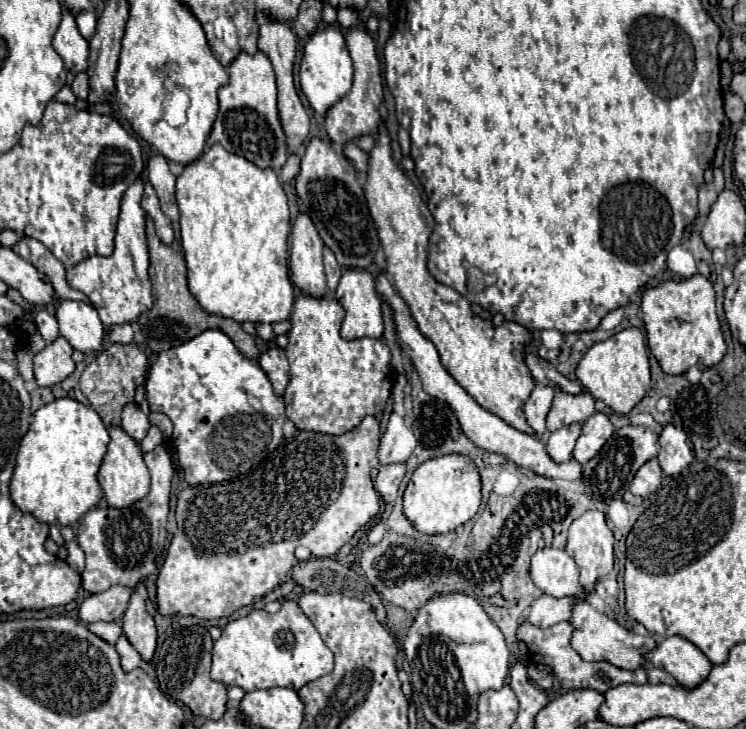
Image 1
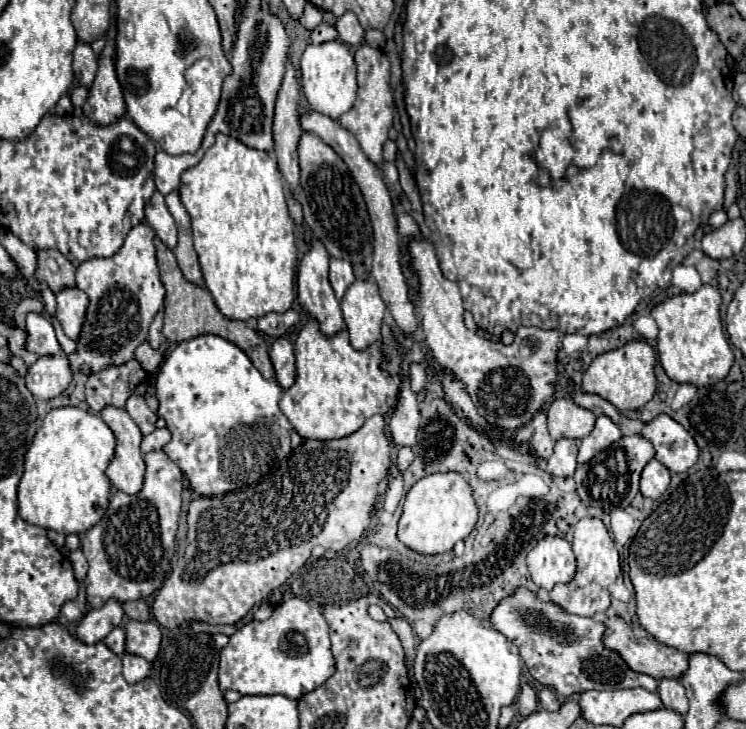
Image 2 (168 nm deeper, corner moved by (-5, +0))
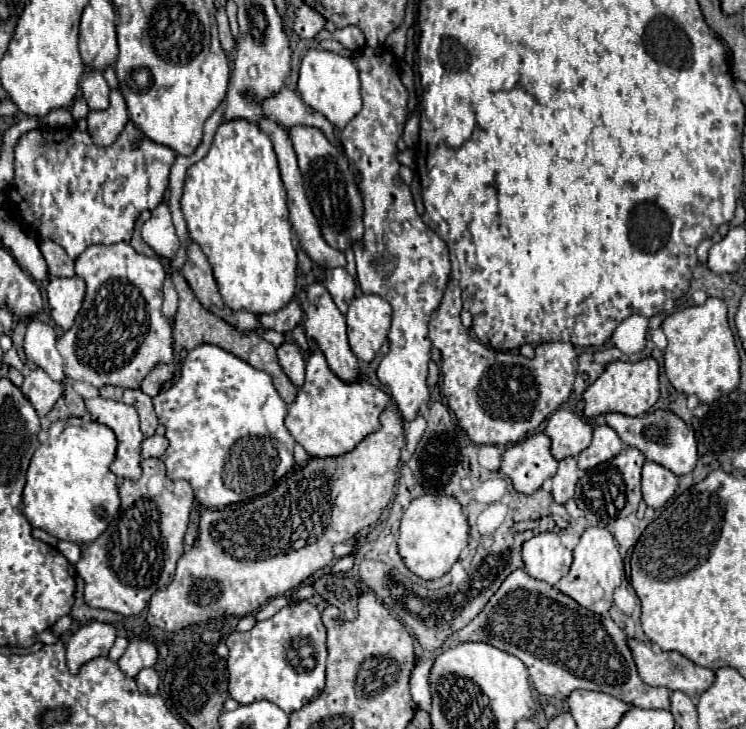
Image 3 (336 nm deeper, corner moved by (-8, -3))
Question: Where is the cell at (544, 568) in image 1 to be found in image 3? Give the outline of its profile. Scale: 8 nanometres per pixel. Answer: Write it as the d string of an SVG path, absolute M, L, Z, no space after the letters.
M543 532L523 544L523 562L525 572L531 578L555 586L563 576L567 576L573 556L555 532Z

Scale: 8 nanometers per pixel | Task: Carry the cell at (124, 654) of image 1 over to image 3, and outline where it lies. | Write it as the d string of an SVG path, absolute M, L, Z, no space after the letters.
M143 668L137 676L135 676L135 682L137 682L137 688L145 694L155 694L157 688L159 688L159 678L157 678L157 672L155 668Z

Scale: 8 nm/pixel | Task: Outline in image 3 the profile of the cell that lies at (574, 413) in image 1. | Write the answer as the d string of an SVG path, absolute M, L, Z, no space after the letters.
M565 408L551 414L545 432L551 438L551 454L557 460L565 456L579 456L591 444L593 436L593 428L573 410Z

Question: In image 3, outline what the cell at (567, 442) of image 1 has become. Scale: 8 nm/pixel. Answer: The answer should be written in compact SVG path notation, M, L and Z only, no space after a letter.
M573 456L559 460L559 470L553 476L553 490L551 490L555 502L565 504L573 496L579 476L581 476L581 470L579 470L577 460Z

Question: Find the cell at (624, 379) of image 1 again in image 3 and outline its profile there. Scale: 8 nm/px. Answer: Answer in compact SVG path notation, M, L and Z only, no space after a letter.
M645 358L639 362L621 362L613 360L605 366L603 374L583 392L585 416L601 416L605 412L619 412L627 416L645 414L659 398L659 372L655 358Z

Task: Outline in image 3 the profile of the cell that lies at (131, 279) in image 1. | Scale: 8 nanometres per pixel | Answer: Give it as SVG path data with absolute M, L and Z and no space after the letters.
M129 242L111 246L89 246L75 260L75 274L85 280L87 294L75 318L75 326L57 340L57 350L65 362L65 376L83 380L95 388L111 384L119 388L139 388L147 372L159 362L173 362L171 324L161 314L165 266L159 260L141 256Z

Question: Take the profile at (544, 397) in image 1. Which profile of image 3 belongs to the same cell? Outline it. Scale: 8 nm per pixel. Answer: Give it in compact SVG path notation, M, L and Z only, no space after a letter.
M537 432L513 446L507 446L499 470L513 480L515 490L533 494L543 486L547 476L557 472L557 460L551 454L549 436L545 432Z

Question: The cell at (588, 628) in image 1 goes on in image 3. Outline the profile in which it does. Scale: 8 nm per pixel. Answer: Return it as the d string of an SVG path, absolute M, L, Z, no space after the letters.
M627 638L627 644L629 644L631 652L633 652L639 676L649 686L663 686L663 688L669 688L669 690L681 690L681 692L693 696L693 694L701 694L713 682L713 676L715 676L713 670L697 666L695 662L691 662L689 658L685 658L679 652L659 652L651 644L641 642L637 638Z

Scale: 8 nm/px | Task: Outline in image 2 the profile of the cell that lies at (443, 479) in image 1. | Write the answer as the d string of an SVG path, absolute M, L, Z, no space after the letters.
M434 473L408 491L398 521L398 539L420 555L440 555L452 551L460 539L466 539L476 521L478 509L468 481L460 473Z

